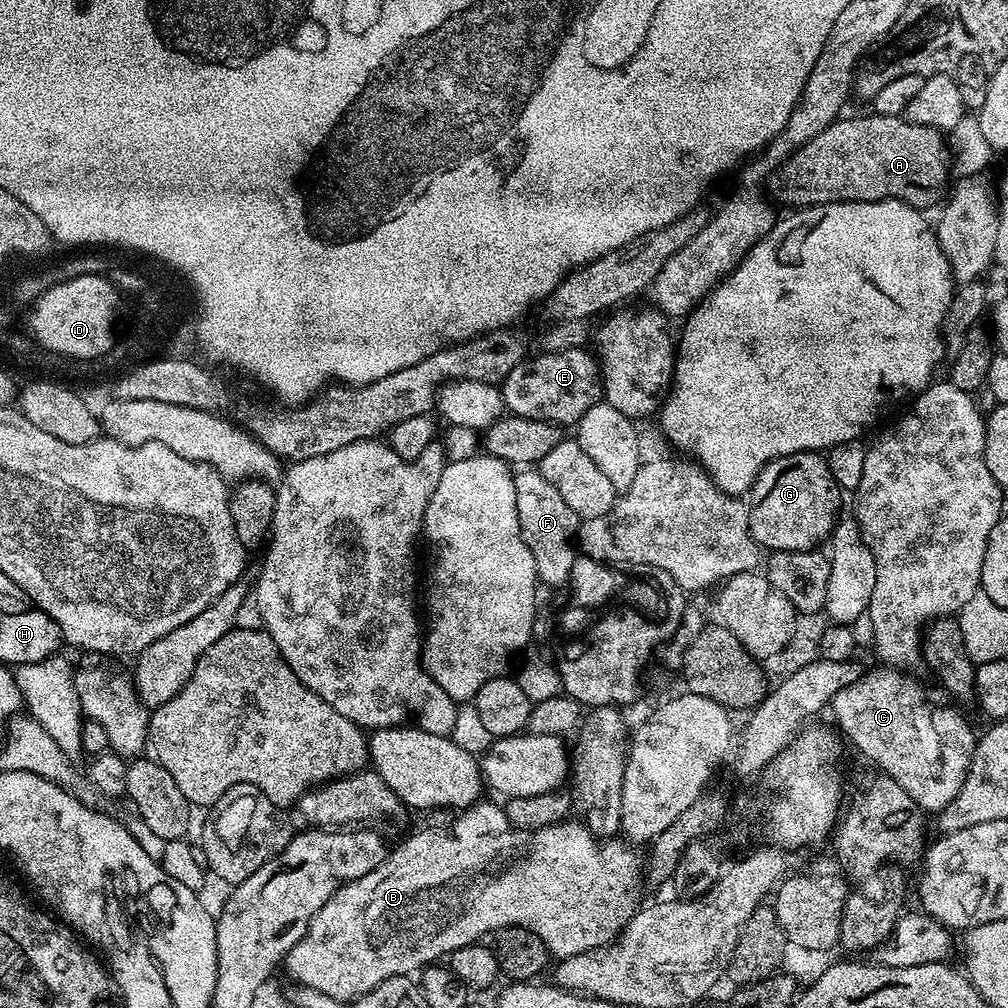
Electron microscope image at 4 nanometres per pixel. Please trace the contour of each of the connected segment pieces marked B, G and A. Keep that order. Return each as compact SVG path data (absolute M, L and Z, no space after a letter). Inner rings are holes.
M477 802L471 808L463 809L455 817L450 830L423 830L424 832L414 833L409 840L402 841L397 848L393 847L386 859L374 870L370 870L370 874L342 885L332 895L330 902L326 902L326 906L322 906L322 910L318 910L318 914L309 922L306 934L288 952L286 965L288 964L289 974L296 979L294 980L295 983L310 990L320 990L322 994L328 994L330 998L354 1002L362 994L374 990L374 986L386 982L386 978L415 973L417 970L423 969L429 962L439 961L436 960L439 956L447 957L462 946L483 941L487 932L495 934L501 928L525 928L538 934L538 938L542 938L542 942L548 947L549 953L557 961L589 952L591 948L607 948L619 936L620 930L628 925L641 903L641 901L639 902L640 892L636 889L640 876L640 856L632 849L635 847L620 838L605 839L601 843L586 823L579 819L576 821L574 818L557 820L556 823L536 831L516 828L499 803L497 805L484 803ZM459 916L460 928L448 928Z
M799 451L768 461L747 493L748 533L761 549L807 553L815 544L825 543L838 523L837 489L827 459L820 452Z
M852 116L849 120L837 118L816 137L810 138L801 148L792 153L778 169L784 179L780 196L792 206L823 206L847 204L861 200L903 200L909 206L928 204L932 196L924 192L924 168L932 168L940 151L946 148L942 132L928 125L918 125L900 116Z

